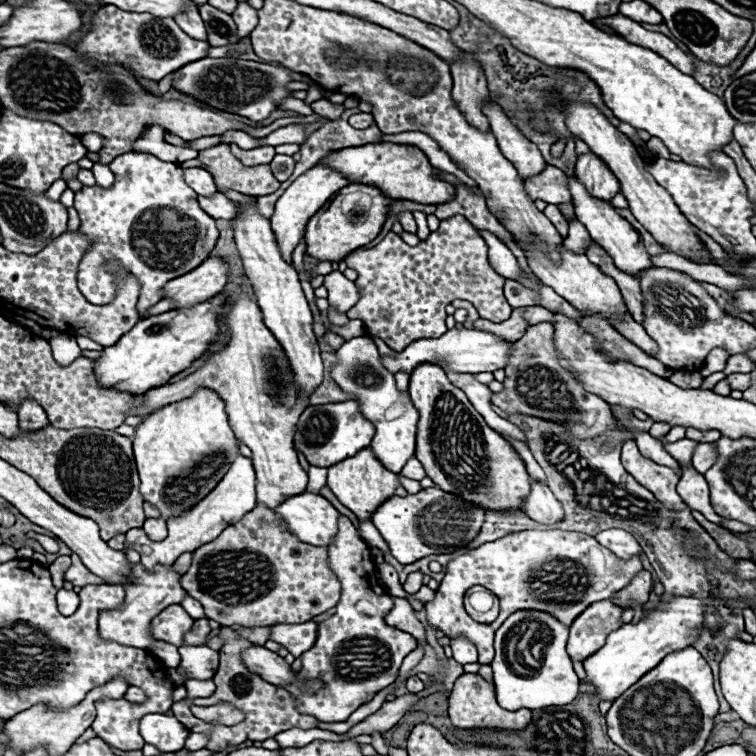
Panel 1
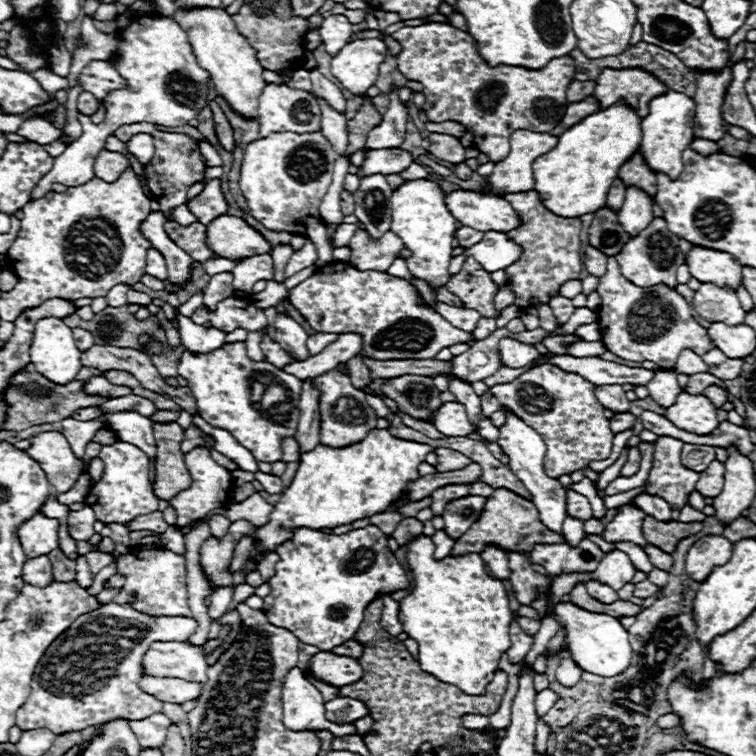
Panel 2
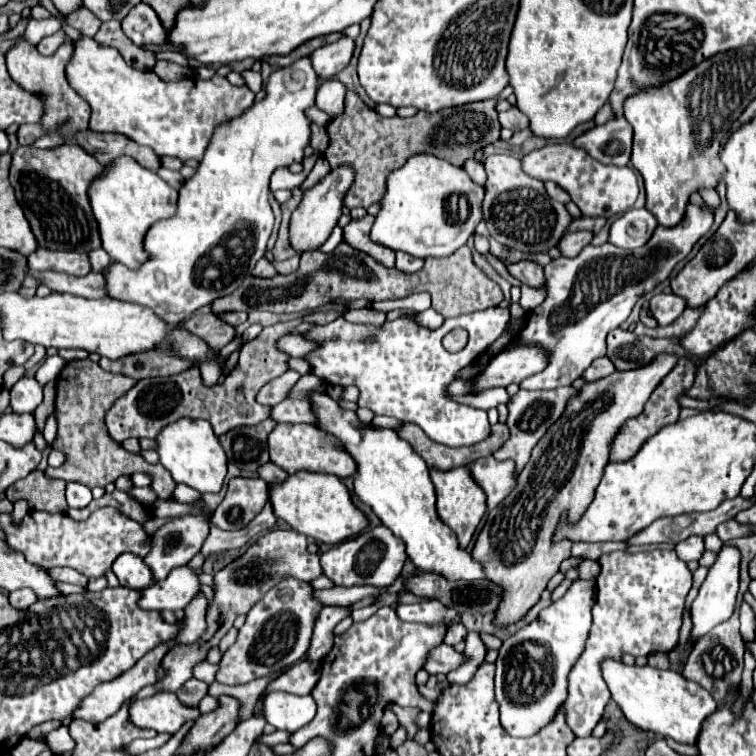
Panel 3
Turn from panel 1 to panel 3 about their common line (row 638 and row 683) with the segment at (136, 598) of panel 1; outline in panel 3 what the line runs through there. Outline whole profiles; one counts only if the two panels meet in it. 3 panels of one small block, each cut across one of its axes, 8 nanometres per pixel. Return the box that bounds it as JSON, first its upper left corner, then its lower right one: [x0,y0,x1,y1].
[72,640,174,722]

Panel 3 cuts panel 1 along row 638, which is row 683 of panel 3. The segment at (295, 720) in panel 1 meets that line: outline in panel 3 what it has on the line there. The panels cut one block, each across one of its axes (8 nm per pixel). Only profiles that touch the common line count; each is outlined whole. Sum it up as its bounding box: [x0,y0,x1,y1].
[216,578,320,686]

